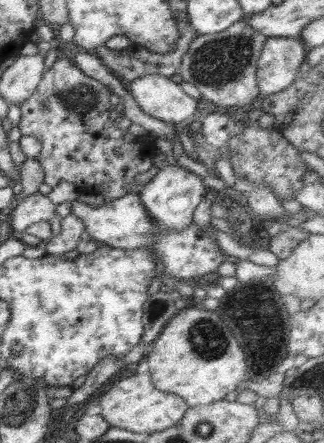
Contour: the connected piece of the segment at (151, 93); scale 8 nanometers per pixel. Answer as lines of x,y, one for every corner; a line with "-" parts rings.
140,76
126,86
142,112
165,124
179,128
197,112
198,102
169,77

